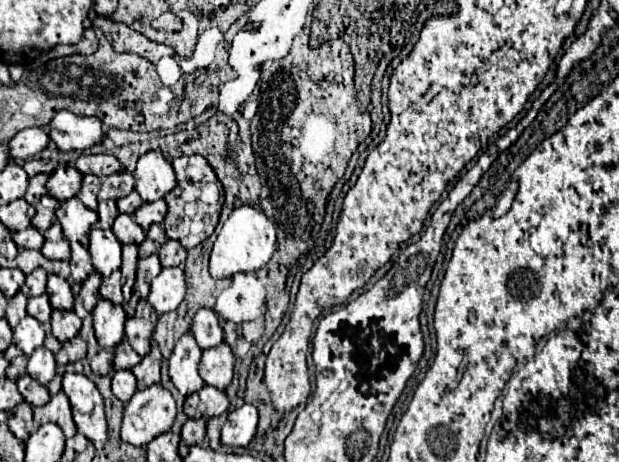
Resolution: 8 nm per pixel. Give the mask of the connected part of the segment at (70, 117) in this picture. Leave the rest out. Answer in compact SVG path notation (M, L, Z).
M68 110L58 112L50 122L48 130L50 140L60 150L86 150L94 144L100 144L104 138L100 118L76 116Z

